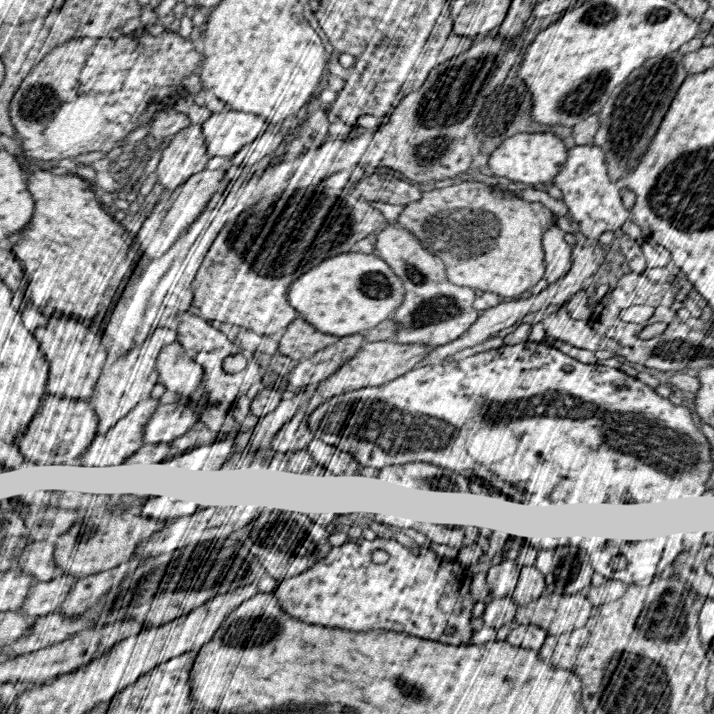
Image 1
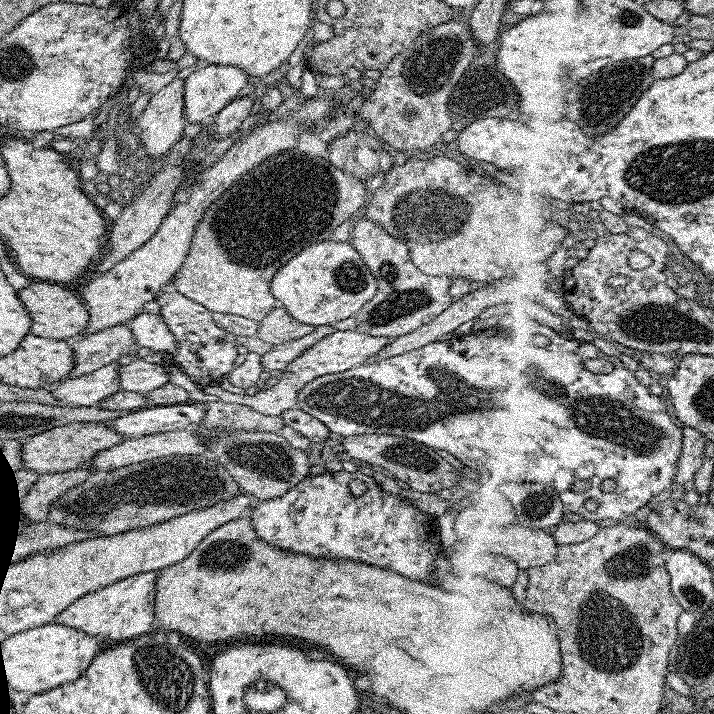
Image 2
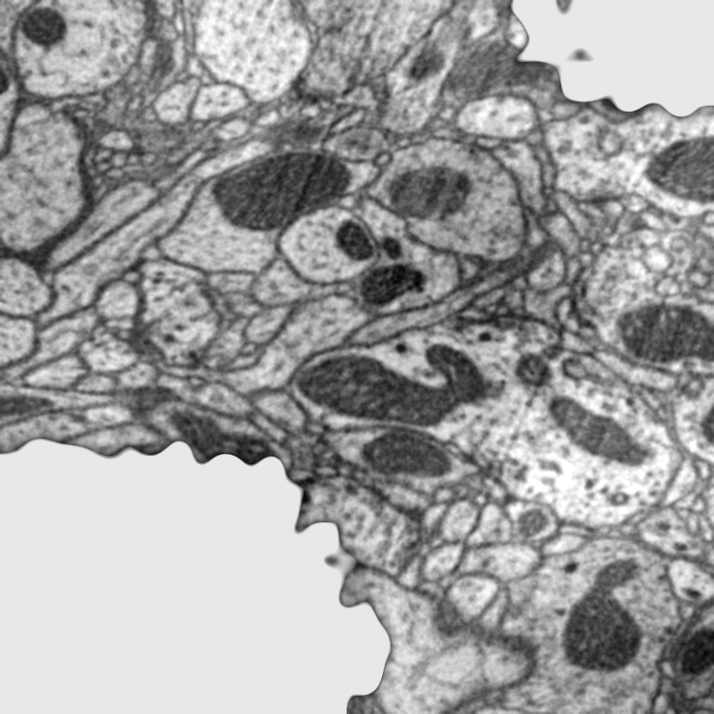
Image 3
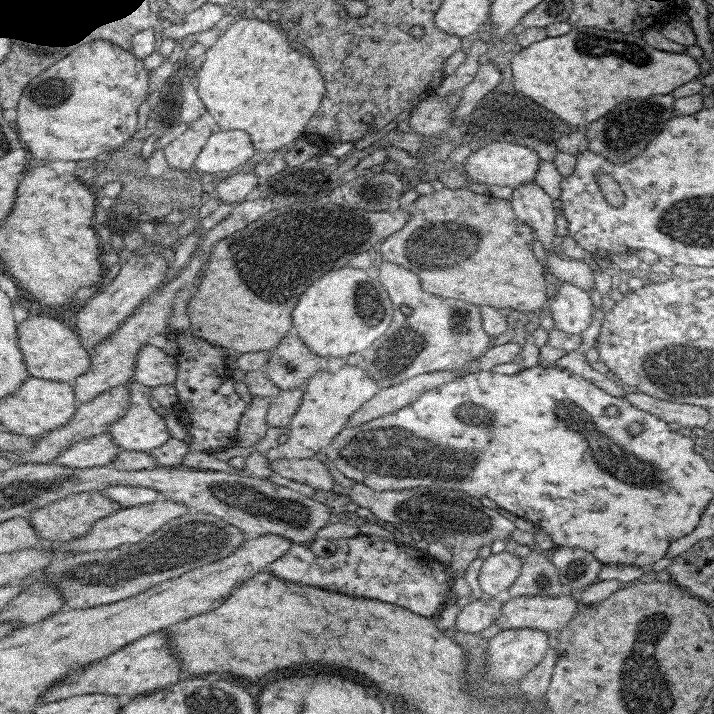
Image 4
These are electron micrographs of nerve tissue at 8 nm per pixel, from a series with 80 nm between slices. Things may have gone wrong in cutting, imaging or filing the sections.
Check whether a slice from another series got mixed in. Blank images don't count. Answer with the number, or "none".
none

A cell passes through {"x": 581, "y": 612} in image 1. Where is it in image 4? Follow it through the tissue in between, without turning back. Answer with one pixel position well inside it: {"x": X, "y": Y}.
{"x": 546, "y": 614}

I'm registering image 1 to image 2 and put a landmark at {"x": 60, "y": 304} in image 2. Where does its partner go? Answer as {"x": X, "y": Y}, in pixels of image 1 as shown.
{"x": 72, "y": 341}

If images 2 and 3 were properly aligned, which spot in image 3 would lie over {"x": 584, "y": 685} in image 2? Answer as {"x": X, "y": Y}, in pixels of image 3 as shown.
{"x": 570, "y": 686}

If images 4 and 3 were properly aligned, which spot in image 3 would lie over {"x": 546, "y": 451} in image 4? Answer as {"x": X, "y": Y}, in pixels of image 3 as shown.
{"x": 511, "y": 404}

